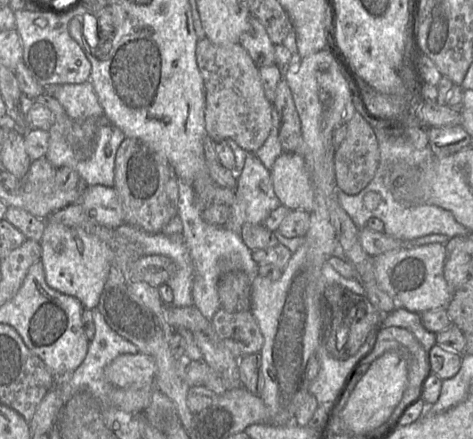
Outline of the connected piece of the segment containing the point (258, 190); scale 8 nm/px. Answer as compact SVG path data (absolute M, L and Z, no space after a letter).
M247 152L244 166L237 177L235 186L235 198L231 207L230 218L225 226L226 229L239 233L246 223L261 225L271 211L281 203L275 195L267 167L259 160L254 152Z

